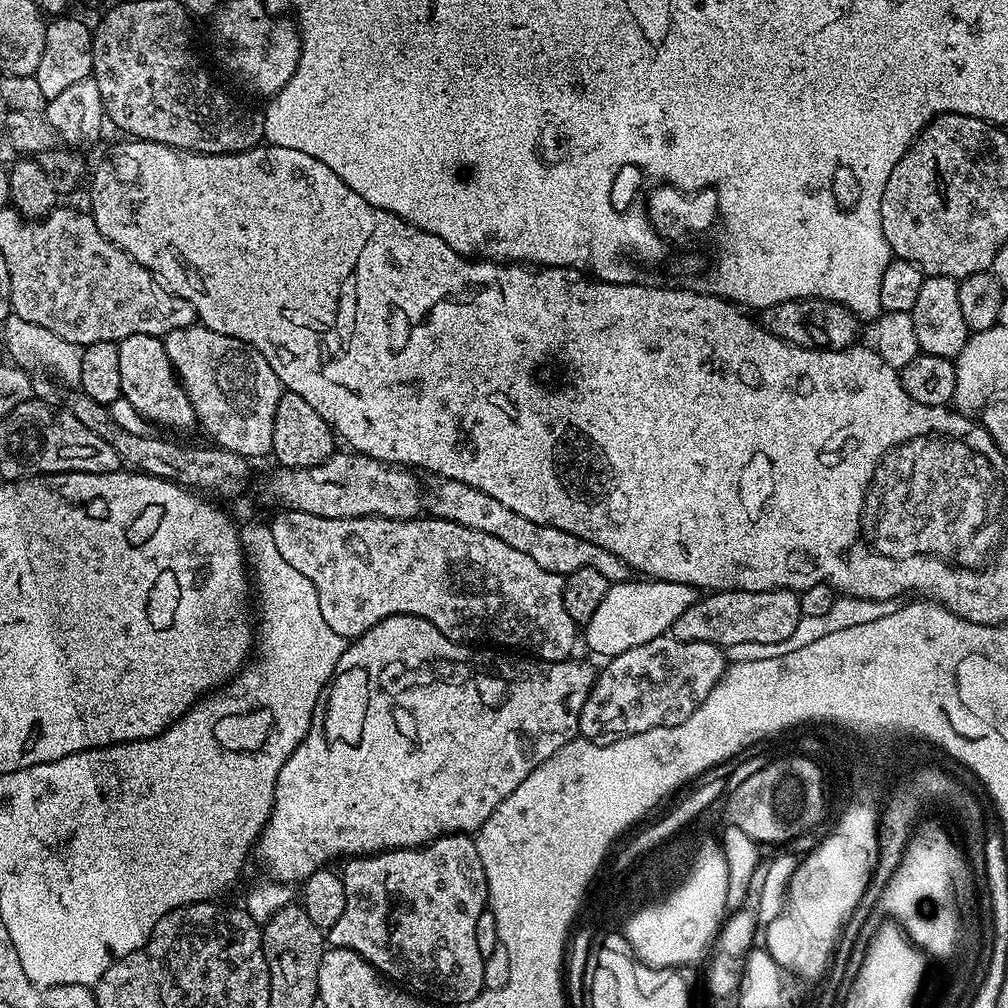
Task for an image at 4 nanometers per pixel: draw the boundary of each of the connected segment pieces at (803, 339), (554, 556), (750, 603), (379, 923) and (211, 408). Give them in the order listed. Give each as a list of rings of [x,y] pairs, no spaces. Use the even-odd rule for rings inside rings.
[[[787,300],[769,308],[759,309],[758,323],[771,336],[777,336],[794,348],[818,348],[822,352],[837,352],[851,348],[860,336],[862,321],[852,311],[833,300]]]
[[[457,480],[435,481],[436,489],[432,497],[427,497],[426,508],[433,517],[441,520],[453,520],[456,524],[466,526],[470,530],[478,530],[482,534],[490,534],[494,538],[502,538],[506,546],[514,546],[521,554],[538,562],[542,570],[550,570],[559,576],[569,576],[574,570],[593,568],[610,582],[627,580],[630,569],[622,558],[610,554],[610,550],[602,550],[602,546],[594,546],[594,542],[586,542],[586,538],[578,538],[574,534],[566,534],[566,530],[558,530],[554,526],[542,526],[538,522],[530,522],[530,518],[522,518],[522,514],[514,514],[514,510],[502,506],[502,502],[490,498],[490,494],[482,494],[482,490],[474,490],[474,486],[466,486],[466,482]]]
[[[786,589],[769,592],[717,592],[701,595],[675,620],[671,636],[678,642],[710,642],[719,648],[729,648],[737,642],[770,642],[789,636],[792,625],[800,621],[800,598]]]
[[[453,834],[440,836],[436,840],[419,848],[391,848],[388,852],[353,856],[342,868],[344,878],[344,890],[346,894],[346,906],[342,909],[342,915],[334,926],[327,929],[326,940],[331,947],[349,948],[354,950],[365,962],[372,965],[377,972],[383,974],[389,981],[400,986],[407,986],[413,993],[427,998],[429,1001],[441,1000],[444,1004],[460,1004],[467,1006],[471,1000],[478,998],[485,991],[484,986],[484,957],[478,954],[478,942],[476,941],[476,928],[478,918],[488,908],[488,887],[486,886],[486,870],[482,870],[482,862],[478,858],[475,839],[468,834]]]
[[[197,322],[186,326],[182,330],[170,330],[163,338],[166,354],[176,371],[176,377],[186,390],[190,398],[190,406],[194,406],[196,424],[204,427],[211,443],[217,448],[225,448],[239,456],[255,458],[255,456],[268,456],[274,442],[274,414],[278,410],[282,385],[278,374],[258,354],[258,350],[251,348],[246,342],[238,338],[230,338],[226,334],[218,334],[214,330],[205,328]]]

